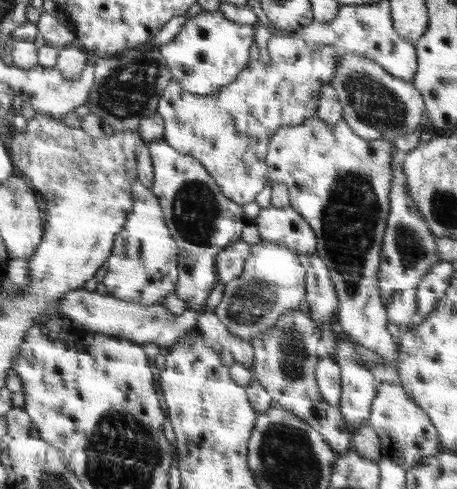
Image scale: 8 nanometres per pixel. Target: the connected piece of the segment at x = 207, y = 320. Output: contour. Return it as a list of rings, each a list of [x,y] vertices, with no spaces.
[[[166,141],[148,143],[152,160],[154,183],[151,191],[159,200],[164,222],[178,247],[178,279],[174,288],[177,298],[192,310],[196,327],[211,342],[220,343],[224,351],[232,353],[235,362],[253,370],[253,353],[250,342],[231,334],[220,322],[215,308],[210,308],[208,296],[218,283],[215,264],[218,253],[241,238],[246,218],[243,206],[226,198],[210,173],[191,154],[178,152]]]

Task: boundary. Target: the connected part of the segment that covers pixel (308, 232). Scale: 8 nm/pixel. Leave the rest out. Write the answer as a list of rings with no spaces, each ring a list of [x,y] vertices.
[[[291,206],[262,207],[254,219],[254,224],[258,227],[262,242],[276,243],[306,256],[316,252],[315,232],[304,217]]]

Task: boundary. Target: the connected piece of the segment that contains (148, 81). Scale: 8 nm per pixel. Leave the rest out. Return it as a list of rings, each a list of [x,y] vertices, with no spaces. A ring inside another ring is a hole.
[[[145,44],[114,57],[95,60],[93,88],[85,101],[89,114],[99,116],[116,131],[124,131],[128,126],[138,129],[140,120],[157,112],[162,91],[172,80],[166,64],[159,47]]]

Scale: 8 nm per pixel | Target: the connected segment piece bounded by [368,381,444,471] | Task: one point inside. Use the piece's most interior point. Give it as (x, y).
(406, 434)

